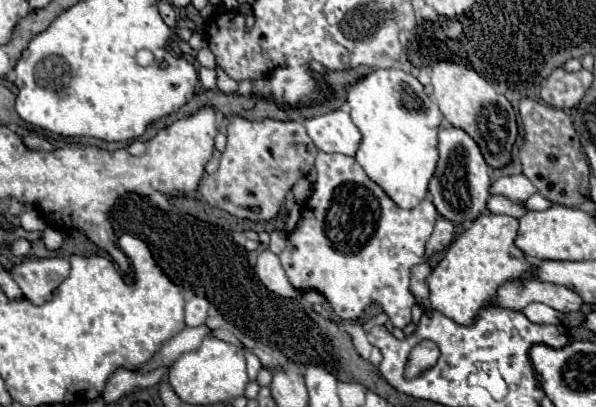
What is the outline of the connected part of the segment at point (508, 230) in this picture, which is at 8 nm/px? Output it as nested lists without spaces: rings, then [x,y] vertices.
[[[480,215],[474,225],[464,231],[446,251],[444,259],[430,271],[426,285],[430,289],[430,307],[444,313],[460,325],[470,325],[476,313],[494,299],[496,289],[516,277],[530,277],[530,263],[514,245],[518,219],[510,215]]]

